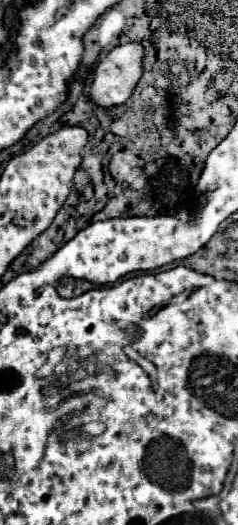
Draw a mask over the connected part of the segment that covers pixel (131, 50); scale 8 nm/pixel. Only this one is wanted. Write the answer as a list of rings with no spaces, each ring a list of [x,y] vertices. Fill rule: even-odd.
[[[131,41],[111,49],[95,69],[91,99],[97,105],[107,107],[125,103],[141,79],[143,57],[145,47],[139,41]]]

